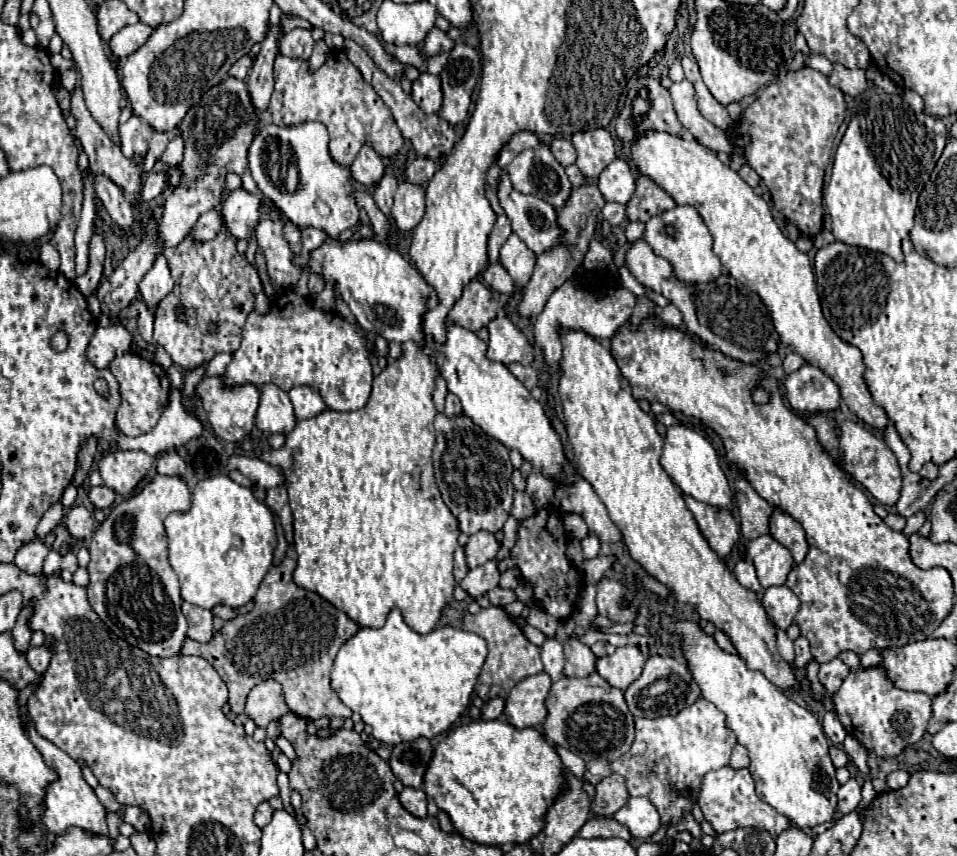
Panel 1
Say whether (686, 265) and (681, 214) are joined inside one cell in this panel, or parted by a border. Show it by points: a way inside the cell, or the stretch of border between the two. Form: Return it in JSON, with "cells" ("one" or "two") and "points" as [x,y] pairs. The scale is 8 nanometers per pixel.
{"cells":"one","points":[[686,240]]}

